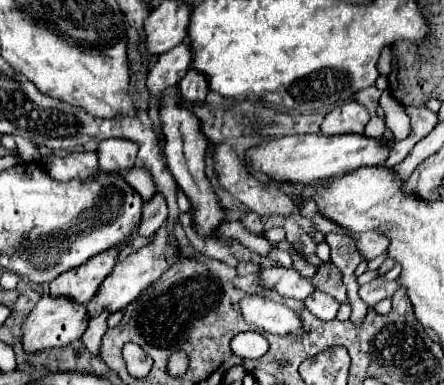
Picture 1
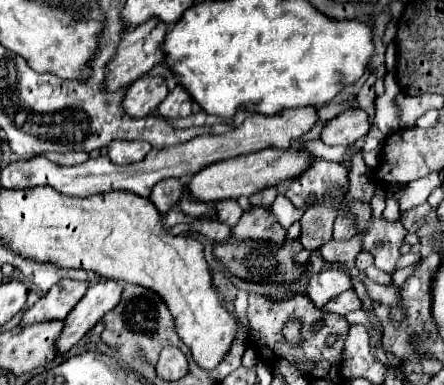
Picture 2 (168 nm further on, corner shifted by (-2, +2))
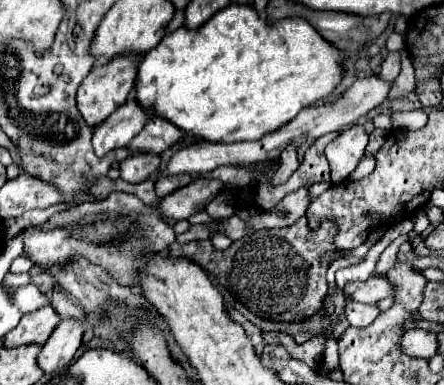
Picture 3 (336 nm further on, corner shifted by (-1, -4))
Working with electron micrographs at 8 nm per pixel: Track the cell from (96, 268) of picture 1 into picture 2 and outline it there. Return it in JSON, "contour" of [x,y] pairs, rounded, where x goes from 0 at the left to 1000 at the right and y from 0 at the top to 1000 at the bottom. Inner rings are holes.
{"contour":[[[142,725],[110,751],[101,771],[92,771],[74,797],[65,797],[47,818],[47,849],[92,839],[92,834],[142,834],[164,792],[191,766],[200,735],[182,735],[169,725]]]}

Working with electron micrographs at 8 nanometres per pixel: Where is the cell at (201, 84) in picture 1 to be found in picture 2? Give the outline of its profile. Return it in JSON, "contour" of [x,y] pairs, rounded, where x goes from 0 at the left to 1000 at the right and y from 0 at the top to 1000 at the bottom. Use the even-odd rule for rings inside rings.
{"contour":[[[399,221],[372,252],[372,262],[354,278],[349,299],[372,304],[372,309],[394,309],[394,304],[421,304],[421,299],[430,299],[430,288],[435,288],[435,262],[430,262],[426,242],[412,236],[412,226]]]}

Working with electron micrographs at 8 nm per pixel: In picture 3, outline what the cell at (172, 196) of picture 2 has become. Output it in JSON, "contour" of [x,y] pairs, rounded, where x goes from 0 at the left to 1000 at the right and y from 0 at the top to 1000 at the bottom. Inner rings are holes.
{"contour":[[[392,455],[392,460],[365,460],[351,470],[351,506],[365,517],[369,506],[383,506],[387,496],[419,486],[432,470],[428,455]]]}

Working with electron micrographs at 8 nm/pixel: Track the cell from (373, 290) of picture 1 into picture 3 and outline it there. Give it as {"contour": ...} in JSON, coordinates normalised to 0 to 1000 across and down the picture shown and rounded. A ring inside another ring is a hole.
{"contour":[[[905,610],[905,616],[896,616],[892,626],[883,626],[878,631],[878,642],[869,642],[865,647],[865,657],[856,662],[856,673],[851,673],[851,683],[847,683],[847,699],[842,699],[842,709],[851,709],[851,714],[860,714],[860,709],[869,709],[887,683],[892,683],[892,662],[896,662],[896,642],[905,636],[914,626],[914,616]]]}

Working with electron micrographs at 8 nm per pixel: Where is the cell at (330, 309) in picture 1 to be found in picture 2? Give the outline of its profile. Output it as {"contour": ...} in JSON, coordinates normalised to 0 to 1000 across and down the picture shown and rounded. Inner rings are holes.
{"contour":[[[786,756],[786,761],[768,761],[768,771],[750,771],[750,782],[741,782],[741,792],[732,792],[732,808],[750,808],[750,813],[768,813],[768,818],[782,818],[791,808],[804,808],[813,803],[813,782],[804,771],[800,756]]]}

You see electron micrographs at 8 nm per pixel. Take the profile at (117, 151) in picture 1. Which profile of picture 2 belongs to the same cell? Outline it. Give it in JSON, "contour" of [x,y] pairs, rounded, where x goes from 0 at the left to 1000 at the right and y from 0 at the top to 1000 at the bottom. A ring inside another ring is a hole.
{"contour":[[[255,366],[255,377],[241,387],[241,403],[259,429],[291,429],[322,418],[336,392],[340,382],[327,366]]]}

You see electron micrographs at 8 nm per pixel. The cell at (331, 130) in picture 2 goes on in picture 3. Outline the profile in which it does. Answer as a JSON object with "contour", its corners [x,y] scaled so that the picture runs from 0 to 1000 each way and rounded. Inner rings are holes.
{"contour":[[[793,325],[761,345],[761,356],[734,382],[748,475],[770,475],[802,439],[820,403],[824,377],[829,345],[815,325]]]}

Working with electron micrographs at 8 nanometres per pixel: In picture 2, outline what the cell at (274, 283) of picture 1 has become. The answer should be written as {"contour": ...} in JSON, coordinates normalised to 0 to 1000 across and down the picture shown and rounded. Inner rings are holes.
{"contour":[[[736,699],[714,714],[700,714],[696,725],[696,771],[718,803],[727,803],[736,782],[745,782],[755,766],[786,751],[795,751],[795,730],[782,709],[768,709],[768,704]]]}

